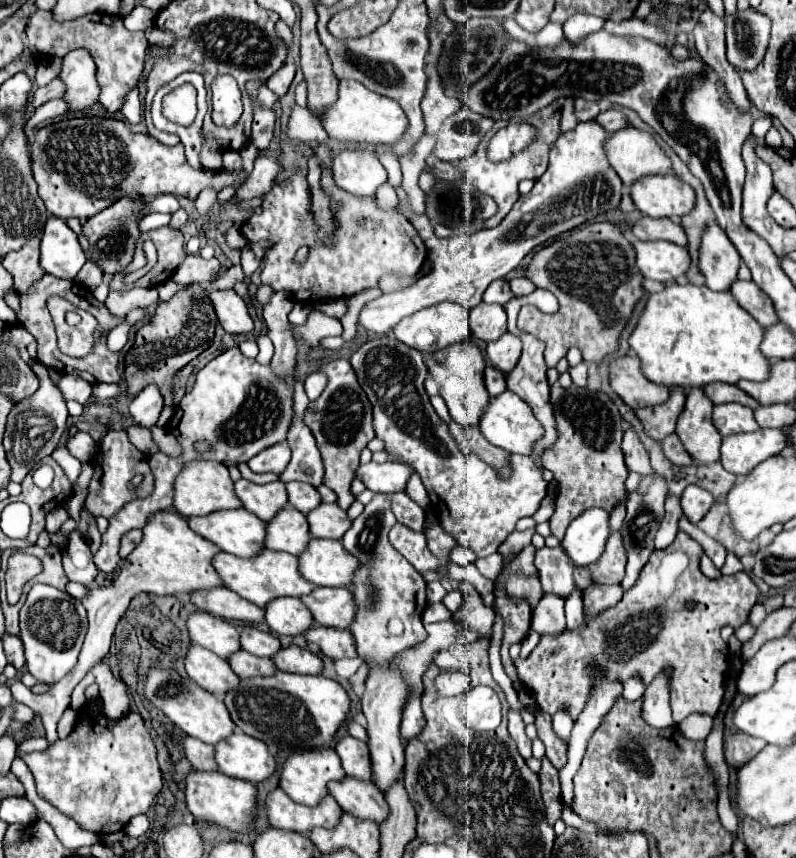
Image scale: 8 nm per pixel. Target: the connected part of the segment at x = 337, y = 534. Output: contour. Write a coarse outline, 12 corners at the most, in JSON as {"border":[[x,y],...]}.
{"border":[[336,503],[306,515],[312,537],[340,539],[352,525]]}

